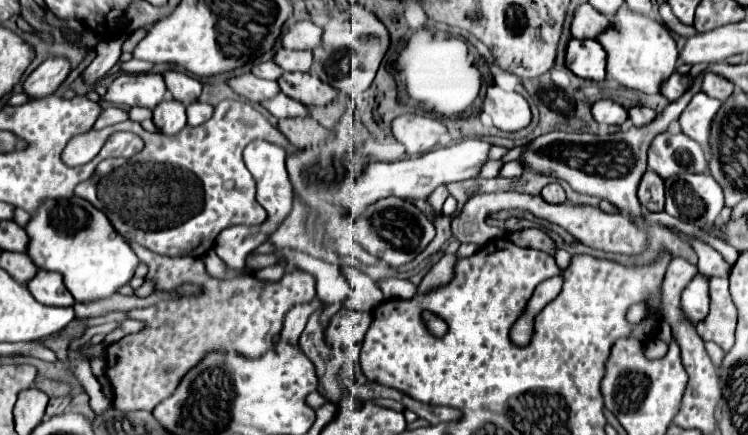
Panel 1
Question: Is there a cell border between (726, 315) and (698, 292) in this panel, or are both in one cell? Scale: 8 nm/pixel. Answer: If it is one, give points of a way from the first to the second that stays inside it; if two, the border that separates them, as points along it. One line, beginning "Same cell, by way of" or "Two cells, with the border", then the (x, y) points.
Two cells, with the border (698, 325), (706, 318), (709, 312), (711, 302), (709, 281), (711, 277)

